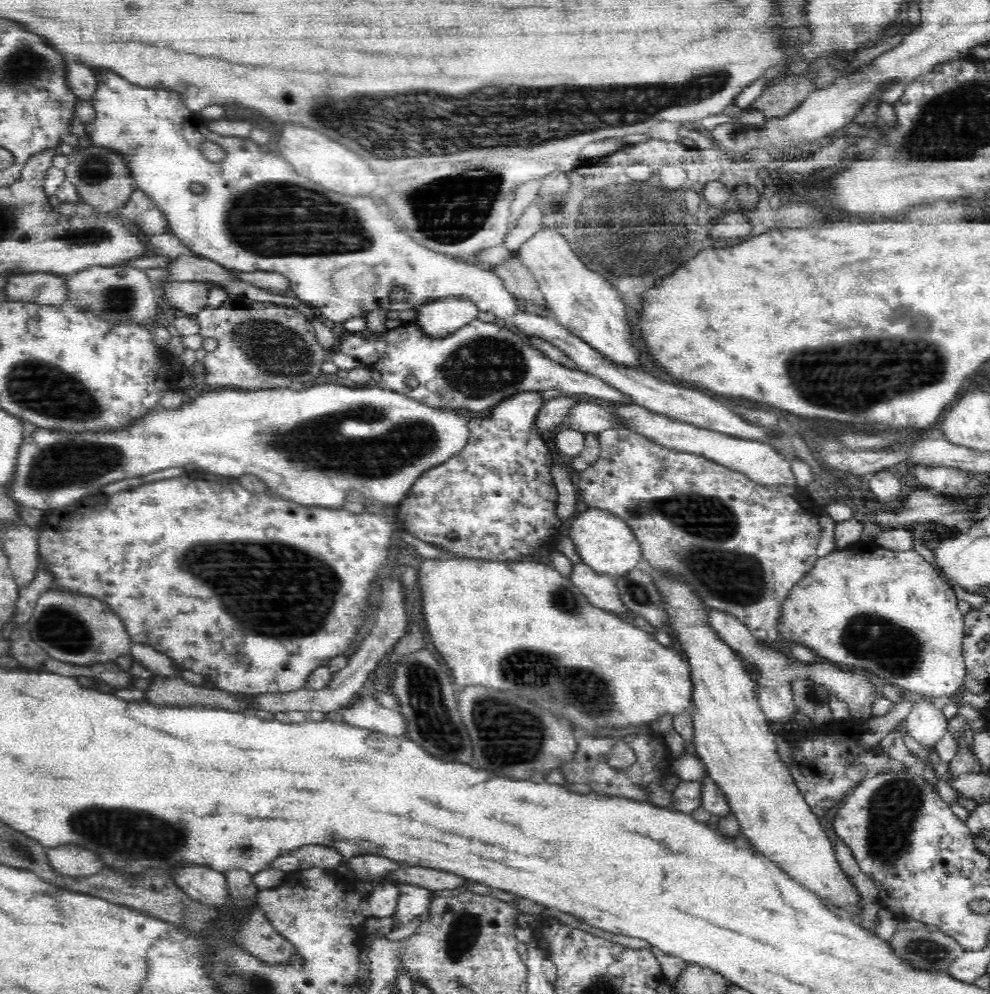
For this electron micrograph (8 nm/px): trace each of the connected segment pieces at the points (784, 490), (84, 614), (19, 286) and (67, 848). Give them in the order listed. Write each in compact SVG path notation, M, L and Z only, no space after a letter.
M610 429L603 430L597 434L601 455L590 468L583 470L579 474L579 497L584 501L589 509L602 508L614 512L624 520L633 531L641 546L643 557L650 563L654 569L666 568L672 569L673 572L680 572L685 576L697 591L700 592L701 599L709 605L710 609L728 613L735 616L747 630L759 642L770 645L771 642L778 639L775 629L775 617L778 616L778 606L782 604L782 600L786 598L790 588L798 582L807 572L814 567L815 561L818 560L817 548L820 542L820 515L822 510L817 508L816 504L808 496L805 488L801 488L794 484L760 484L750 480L745 474L729 470L725 466L710 460L699 454L691 452L682 452L675 448L668 448L659 442L648 439L637 431Z
M45 591L38 596L31 619L21 625L30 633L34 644L48 657L66 665L90 667L96 663L109 663L119 656L128 655L132 641L119 620L104 603L82 595L62 594L62 591Z
M18 275L7 280L6 302L58 308L66 301L66 287L59 275Z
M64 842L56 848L46 848L46 854L50 866L68 876L89 877L100 872L104 866L96 852L70 842Z

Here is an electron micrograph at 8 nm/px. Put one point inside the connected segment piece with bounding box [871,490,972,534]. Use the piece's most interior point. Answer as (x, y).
(918, 507)

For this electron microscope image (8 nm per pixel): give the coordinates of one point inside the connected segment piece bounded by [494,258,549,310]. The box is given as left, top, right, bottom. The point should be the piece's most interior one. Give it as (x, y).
(519, 283)

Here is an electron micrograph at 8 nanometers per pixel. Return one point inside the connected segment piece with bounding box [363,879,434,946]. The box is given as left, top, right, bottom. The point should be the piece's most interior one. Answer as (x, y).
(413, 902)

